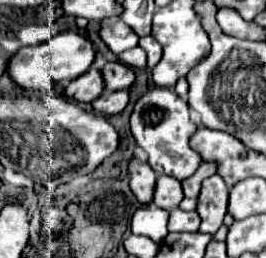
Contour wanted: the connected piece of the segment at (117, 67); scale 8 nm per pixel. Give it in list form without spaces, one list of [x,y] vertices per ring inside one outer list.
[[[108,62],[100,68],[102,72],[102,80],[104,80],[104,88],[106,90],[124,90],[134,82],[134,72],[132,68],[118,64],[118,62]]]

